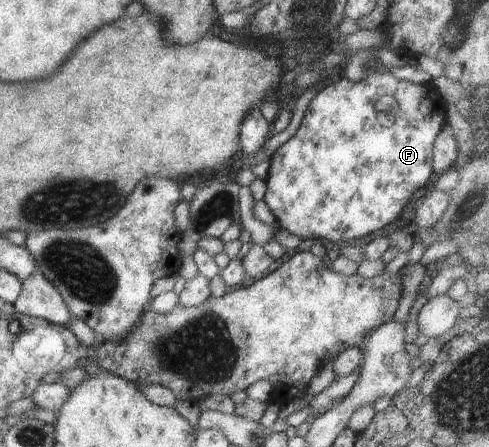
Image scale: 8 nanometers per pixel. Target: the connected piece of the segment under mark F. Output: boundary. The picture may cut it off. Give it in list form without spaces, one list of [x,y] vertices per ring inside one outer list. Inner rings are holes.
[[[387,67],[378,68],[372,74],[365,75],[365,77],[358,81],[353,82],[343,76],[338,82],[329,83],[326,88],[323,88],[314,96],[314,100],[310,102],[302,126],[300,130],[286,142],[282,144],[276,154],[271,156],[270,172],[267,177],[267,188],[264,195],[264,202],[270,208],[270,212],[274,214],[274,218],[278,220],[280,228],[288,230],[292,234],[302,238],[302,240],[330,240],[339,245],[346,245],[349,240],[356,240],[362,238],[376,230],[381,230],[388,226],[393,220],[400,216],[400,212],[404,210],[404,206],[408,204],[408,200],[412,198],[412,194],[416,190],[427,186],[431,180],[433,172],[433,146],[436,136],[442,126],[447,123],[447,102],[445,98],[439,93],[439,90],[433,84],[418,84],[408,82],[407,80],[398,80],[396,76],[392,76],[388,72]]]

